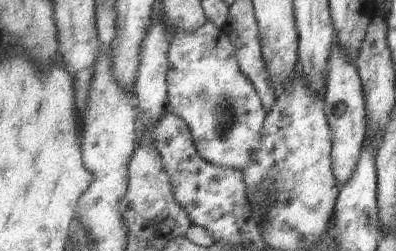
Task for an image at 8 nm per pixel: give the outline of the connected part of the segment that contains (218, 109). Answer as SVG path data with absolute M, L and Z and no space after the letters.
M207 21L202 28L192 32L174 30L169 48L168 83L170 110L189 124L198 152L218 167L244 172L261 151L262 131L268 112L254 83L242 72L237 46L232 42L228 28L219 29Z

